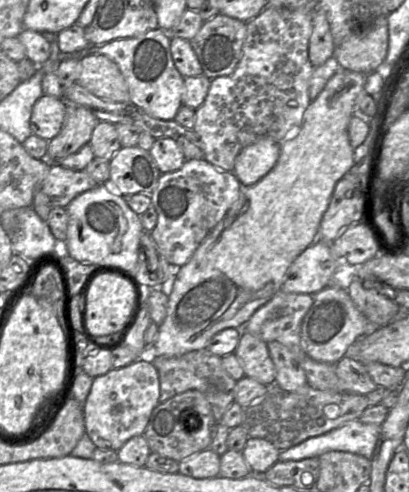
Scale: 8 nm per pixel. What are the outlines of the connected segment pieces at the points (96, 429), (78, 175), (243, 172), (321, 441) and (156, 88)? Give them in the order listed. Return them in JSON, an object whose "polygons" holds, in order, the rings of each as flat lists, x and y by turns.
{"polygons":[[[152,355,93,378,83,403,85,432,97,448,118,451,130,438,143,435,153,409,160,403,160,383]],[[51,163,41,191,48,197,51,208,66,208,78,195,97,185,85,171,71,170,59,163]],[[261,138,241,150,235,159,233,173,242,186,257,183,275,166,280,143,272,138]],[[349,420,339,427,310,437,302,443,280,452,279,461,299,461,319,457,328,451,347,451,371,459,381,426]],[[157,28,133,38,115,39,102,45,90,45,85,54,100,54,113,60,125,78,130,102,151,116,174,120,183,105,184,78,177,70,168,33]]]}

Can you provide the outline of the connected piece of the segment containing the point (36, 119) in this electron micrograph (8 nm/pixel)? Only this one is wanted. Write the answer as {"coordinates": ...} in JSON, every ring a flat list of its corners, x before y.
{"coordinates":[[42,95,32,108,32,133,49,142,60,133,65,118,66,101,63,98]]}

